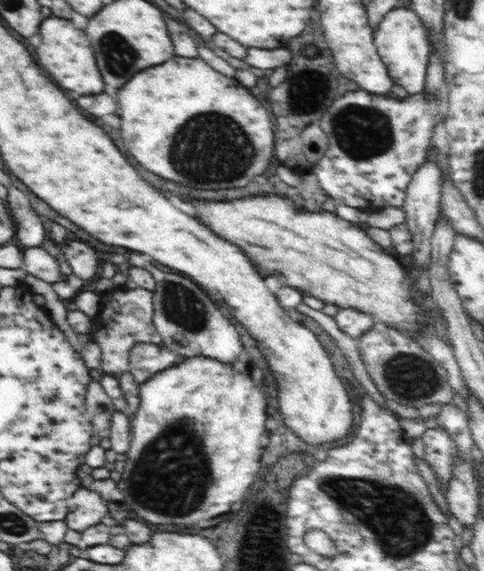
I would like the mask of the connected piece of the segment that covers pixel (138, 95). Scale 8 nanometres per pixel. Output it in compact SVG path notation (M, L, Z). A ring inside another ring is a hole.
M174 56L166 64L138 72L118 90L118 114L122 116L120 132L124 150L146 170L190 188L224 190L246 186L252 176L264 174L274 152L274 125L268 105L264 102L260 91L246 90L238 80L226 78L224 74L212 70L204 60L186 60ZM208 114L218 114L218 120L198 120L200 116Z

